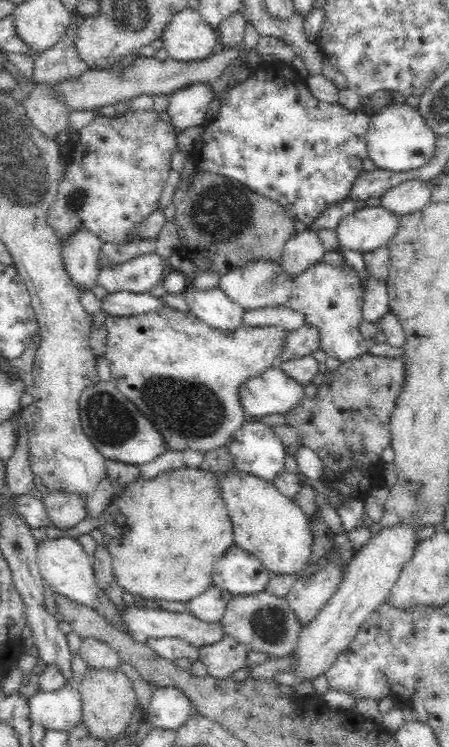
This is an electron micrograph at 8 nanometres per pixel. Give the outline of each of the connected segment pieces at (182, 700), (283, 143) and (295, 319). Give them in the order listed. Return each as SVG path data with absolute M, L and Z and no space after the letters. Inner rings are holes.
M153 688L146 722L156 728L177 731L194 714L191 700L178 688Z
M268 61L255 62L251 76L247 79L237 78L229 87L228 91L219 96L219 99L220 108L216 116L217 119L210 122L210 124L206 126L206 129L203 130L198 141L194 142L192 159L195 161L197 172L212 171L236 182L241 182L244 186L250 188L250 190L278 202L280 206L286 209L290 218L293 218L295 221L299 220L305 225L314 222L314 219L321 216L324 210L332 204L341 203L344 198L349 196L352 185L356 182L358 176L362 174L362 161L368 156L366 137L370 124L370 116L364 113L362 109L350 111L338 102L336 104L330 104L329 102L318 100L312 95L312 91L308 89L308 86L306 86L305 77L299 75L291 64L277 61L273 63Z
M283 305L246 311L242 320L248 323L248 327L262 324L282 324L288 332L292 332L305 324L302 311L296 311L296 309Z

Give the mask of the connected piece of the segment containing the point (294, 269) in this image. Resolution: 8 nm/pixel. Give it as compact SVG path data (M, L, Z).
M306 228L303 232L296 233L284 245L279 266L289 276L296 278L306 268L319 262L326 252L322 246L324 237L318 237L316 230Z

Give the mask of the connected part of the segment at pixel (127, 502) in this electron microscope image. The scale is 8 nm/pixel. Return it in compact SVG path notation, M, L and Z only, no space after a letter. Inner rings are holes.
M204 466L196 468L178 468L178 470L168 470L158 474L156 478L150 480L141 480L138 478L116 491L108 506L101 512L98 529L103 533L103 542L107 546L110 555L112 555L113 573L116 582L125 592L130 592L137 597L141 603L150 603L153 600L176 600L176 602L188 603L195 596L202 594L210 585L213 584L214 562L218 560L225 552L234 545L234 533L232 521L230 520L228 509L222 501L222 491L218 487L218 481L215 474L210 472Z

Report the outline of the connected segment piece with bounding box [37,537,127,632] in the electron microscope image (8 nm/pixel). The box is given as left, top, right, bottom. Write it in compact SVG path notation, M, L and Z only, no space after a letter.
M57 537L39 541L37 546L38 566L45 583L51 586L55 593L69 598L78 604L97 610L110 624L126 632L127 625L122 617L122 611L108 598L104 589L98 585L94 577L91 557L82 549L75 538Z

